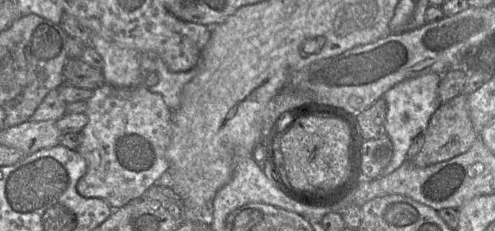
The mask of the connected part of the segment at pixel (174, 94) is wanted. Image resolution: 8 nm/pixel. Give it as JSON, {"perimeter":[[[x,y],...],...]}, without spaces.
{"perimeter":[[[153,55],[153,60],[159,75],[159,82],[154,86],[146,85],[146,88],[151,92],[160,94],[167,107],[173,112],[180,105],[184,86],[197,73],[197,66],[185,72],[172,72],[160,57]]]}

